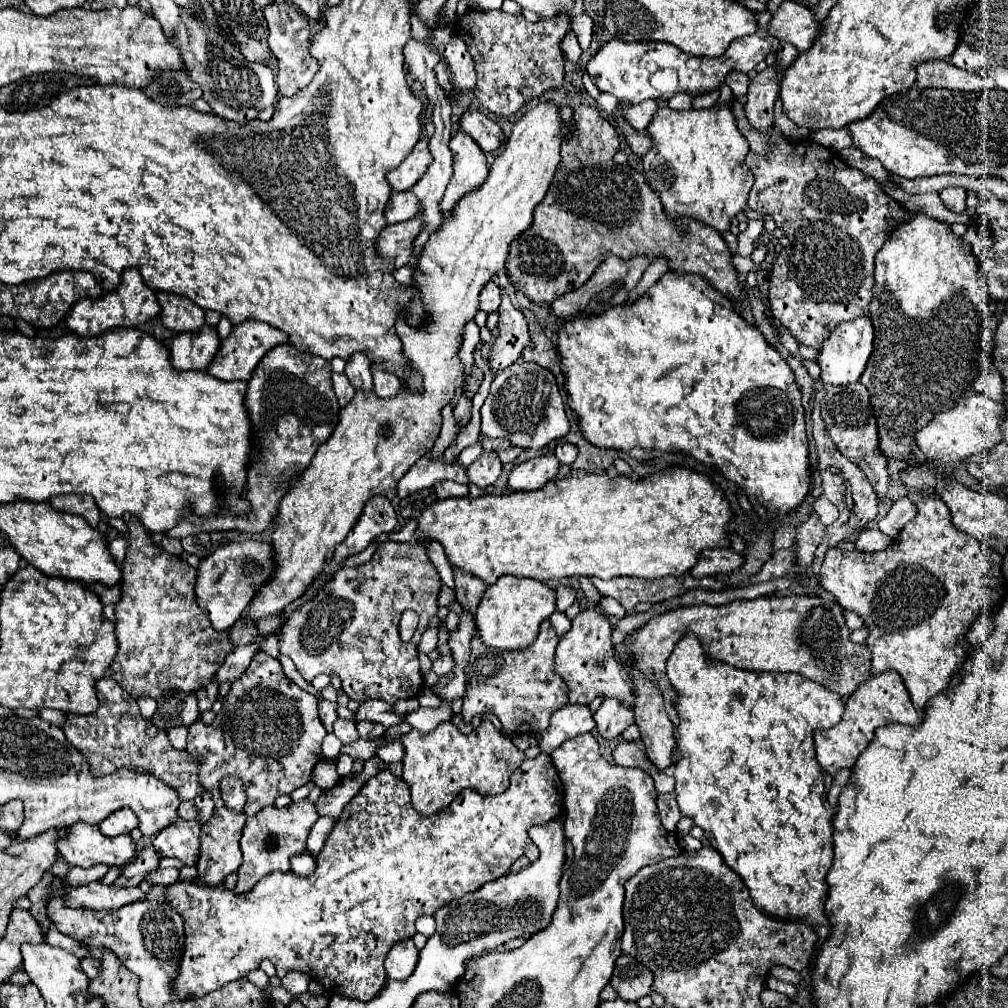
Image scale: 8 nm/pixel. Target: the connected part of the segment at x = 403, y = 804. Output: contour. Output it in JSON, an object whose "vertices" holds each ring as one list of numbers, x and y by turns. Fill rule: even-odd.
{"vertices":[[540,753,538,757,534,759,524,759,524,763,512,773,510,777,510,787,500,793,500,795,480,795,478,791,474,789,464,789,452,803,448,809,444,811,438,811,430,817,420,817,412,807,410,807,410,789,408,789,408,783,404,783,400,777,392,775,390,769,380,769,378,775,374,775,372,779,368,779,364,783,364,787,352,797,352,801,344,807,340,819,336,821,332,833,326,837,324,841,324,847,318,855,318,865,316,865,316,871,306,879,302,877,296,877,294,873,272,873,264,879,258,881,258,885,244,893,244,895,238,895,238,893,232,893,230,889,226,887,206,887,206,885,200,885,200,883,188,883,188,881,178,881,174,883,172,887,168,887,166,891,166,897,170,901,170,905,184,917,184,935,186,935,186,941,184,941,184,955,180,959,180,969,172,981,172,993,174,997,182,997,182,999,190,999,190,997,204,997,208,995,210,991,216,991,220,989,222,985,230,983,230,981,236,981,236,979,242,979,248,975,248,971,256,969,260,965,262,959,270,959,276,967,276,975,278,977,284,977,288,971,302,971,306,973,308,977,316,979,326,993,334,993,334,995,342,995,342,997,350,997,350,999,360,999,360,1001,370,1001,372,997,378,995,378,991,384,987,386,983,386,969,384,969,384,957,386,953,390,951,390,947,398,941,402,941,404,937,412,937,416,931,414,931,414,921,420,917,420,915,434,915,442,905,466,895,466,893,472,893,476,889,480,889,484,883,488,881,494,881,502,875,506,875,512,867,514,861,518,861,522,855,524,855,524,847,528,845,534,845,532,839,528,837,528,831,530,827,536,827,536,825,542,825,542,823,548,823,548,821,554,821,562,815,562,799,564,799,564,789,562,789,562,783,560,783,560,777,558,777,558,771,550,759,550,755,546,753]]}

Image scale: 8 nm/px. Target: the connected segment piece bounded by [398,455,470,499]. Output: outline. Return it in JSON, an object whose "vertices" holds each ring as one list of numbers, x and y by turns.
{"vertices":[[424,455,422,459,418,459,412,469,398,481,398,497,404,499,416,491,422,489,430,489,436,481,444,481,444,479,452,479,456,483,470,483,468,475,466,475,466,467,458,461,452,461,450,465,444,465,444,457,436,457,432,459,430,455]]}

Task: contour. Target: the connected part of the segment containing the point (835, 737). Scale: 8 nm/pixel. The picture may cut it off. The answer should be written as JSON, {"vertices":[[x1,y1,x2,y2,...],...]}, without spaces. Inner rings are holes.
{"vertices":[[884,671,880,675,872,675,848,701,844,717,838,725,830,729,814,731,814,745,818,763,830,773,836,775,840,769,852,769,860,757,860,753,874,739,874,731,882,725,902,723,902,725,920,725,922,719,910,701,910,693,896,671]]}

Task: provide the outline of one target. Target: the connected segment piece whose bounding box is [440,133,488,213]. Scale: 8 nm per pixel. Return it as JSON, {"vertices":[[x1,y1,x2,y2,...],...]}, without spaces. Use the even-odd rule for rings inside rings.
{"vertices":[[456,133,450,139,450,151,454,155,454,175,440,201,442,213,450,211,468,189,476,189,476,185,488,175,484,151,466,133]]}

